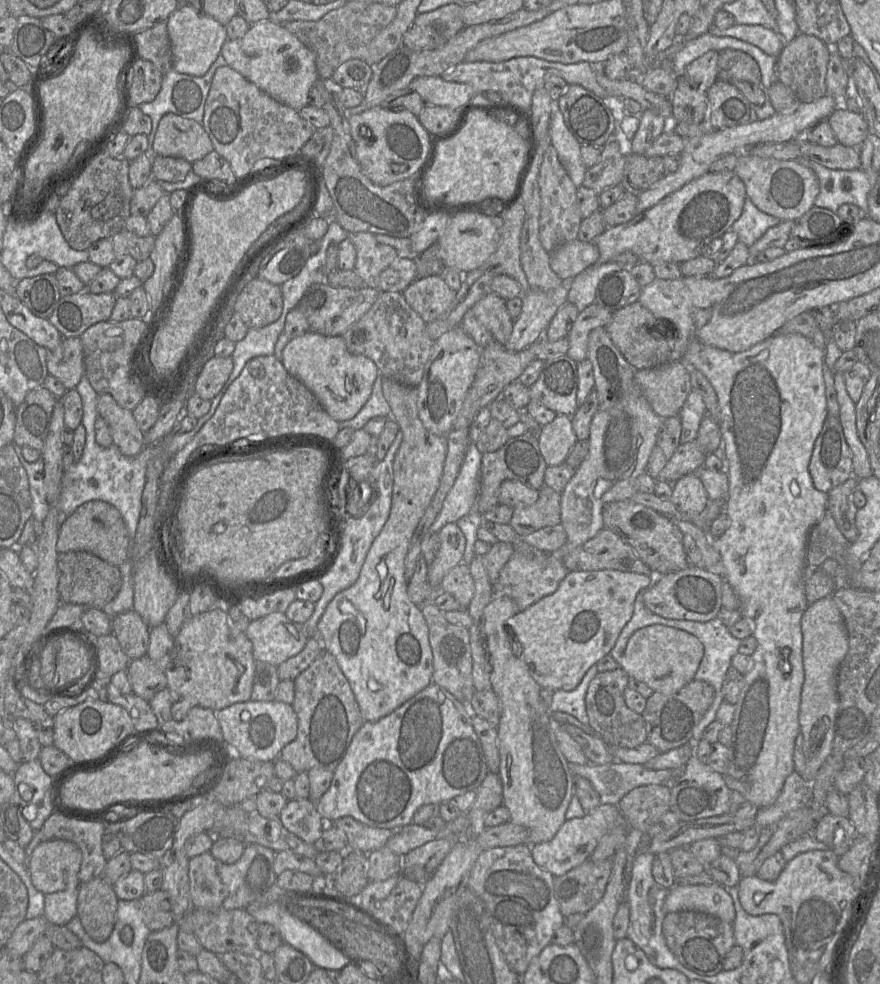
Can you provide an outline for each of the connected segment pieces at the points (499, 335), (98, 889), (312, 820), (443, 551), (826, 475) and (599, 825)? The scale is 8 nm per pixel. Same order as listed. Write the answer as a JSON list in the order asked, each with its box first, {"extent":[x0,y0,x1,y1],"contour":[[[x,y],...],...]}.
[{"extent":[471,292,514,346],"contour":[[[491,292],[471,308],[471,313],[494,340],[505,346],[514,325],[514,320],[506,309],[506,300]]]},{"extent":[77,877,118,943],"contour":[[[105,877],[79,883],[77,916],[85,932],[96,943],[104,943],[111,936],[117,908],[118,898]]]},{"extent":[279,798,328,844],"contour":[[[309,798],[289,800],[279,818],[288,831],[308,844],[314,844],[328,824],[318,813],[316,803]]]},{"extent":[427,523,466,589],"contour":[[[448,523],[439,532],[440,548],[428,566],[427,579],[433,589],[440,589],[444,576],[463,560],[466,539],[456,523]]]},{"extent":[809,416,853,493],"contour":[[[827,416],[814,443],[809,473],[814,487],[824,493],[853,475],[851,452],[839,417]]]},{"extent":[532,803,623,877],"contour":[[[601,803],[583,818],[566,820],[550,841],[532,845],[532,858],[540,868],[554,877],[562,876],[589,859],[601,837],[621,822],[623,816],[617,805]]]}]

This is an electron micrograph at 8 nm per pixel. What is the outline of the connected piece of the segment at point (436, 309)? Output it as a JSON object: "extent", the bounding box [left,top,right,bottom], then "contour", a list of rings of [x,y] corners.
{"extent":[403,275,456,324],"contour":[[[440,275],[416,278],[403,291],[408,305],[427,324],[444,314],[456,297]]]}

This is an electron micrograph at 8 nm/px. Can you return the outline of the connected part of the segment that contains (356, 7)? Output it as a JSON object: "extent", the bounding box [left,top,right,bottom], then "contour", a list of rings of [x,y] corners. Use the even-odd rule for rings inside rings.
{"extent":[280,1,396,80],"contour":[[[347,1],[345,5],[329,11],[317,21],[285,21],[280,25],[296,36],[314,55],[318,76],[321,80],[331,78],[333,72],[350,59],[368,63],[371,40],[396,17],[396,6],[381,3]]]}

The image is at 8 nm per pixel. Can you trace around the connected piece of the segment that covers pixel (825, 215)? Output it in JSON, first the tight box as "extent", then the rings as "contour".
{"extent":[790,207,848,248],"contour":[[[811,207],[805,214],[795,220],[790,232],[790,238],[794,239],[800,248],[825,247],[835,244],[841,240],[843,231],[848,229],[844,222],[835,212],[825,208]]]}

